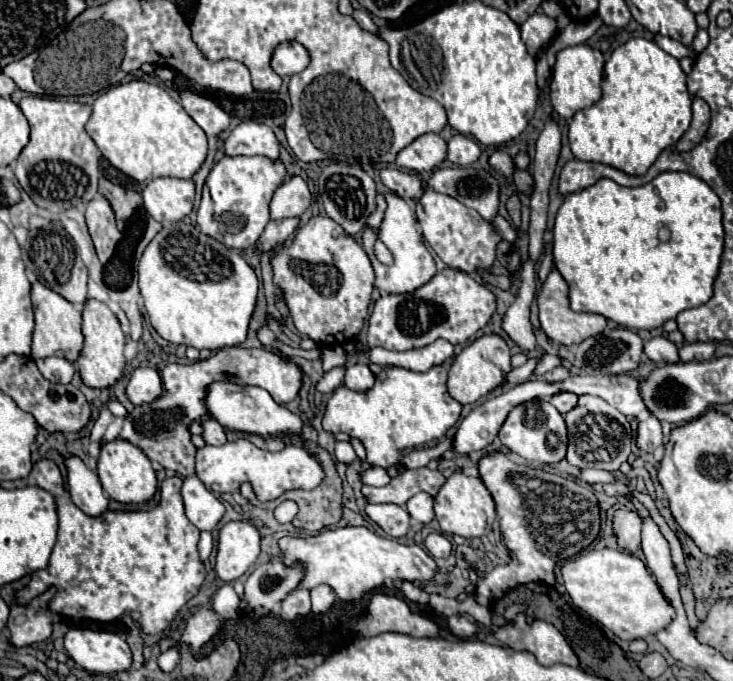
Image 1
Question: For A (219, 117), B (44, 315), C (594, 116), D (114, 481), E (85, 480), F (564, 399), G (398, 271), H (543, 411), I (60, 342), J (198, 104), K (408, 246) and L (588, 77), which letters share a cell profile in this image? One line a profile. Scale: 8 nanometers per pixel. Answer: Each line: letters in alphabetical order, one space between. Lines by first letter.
A J
B I
C
D
E
F
G K
H
L

